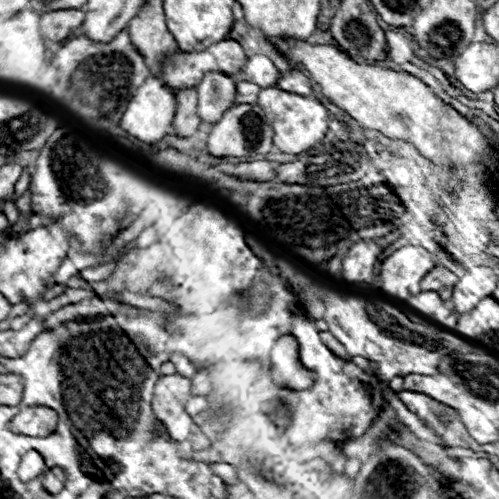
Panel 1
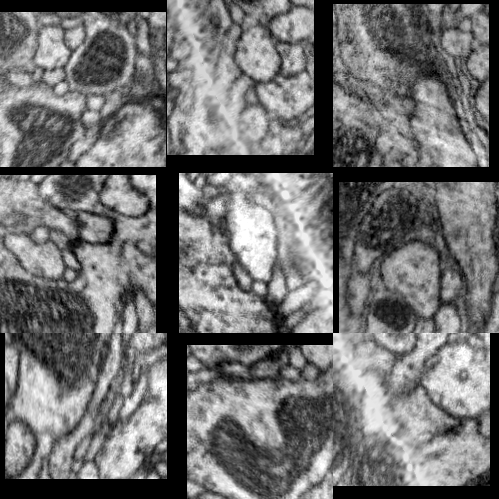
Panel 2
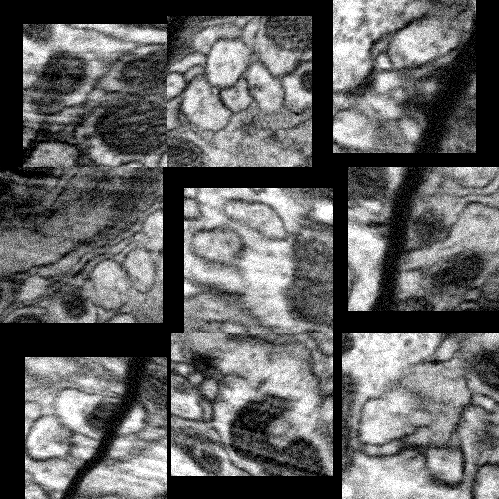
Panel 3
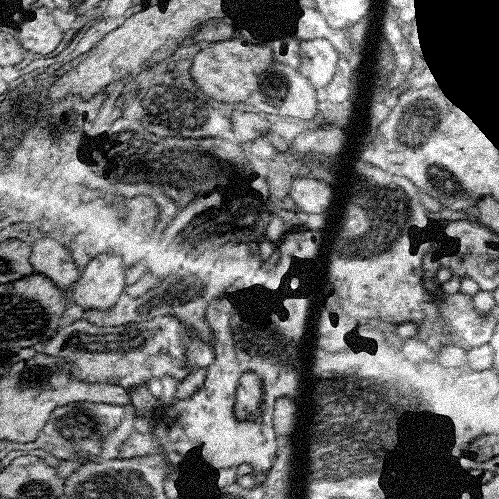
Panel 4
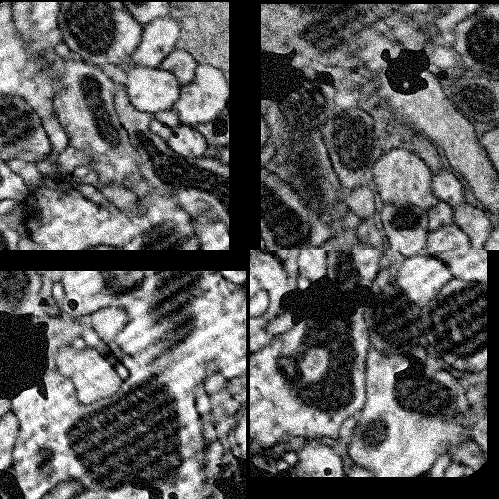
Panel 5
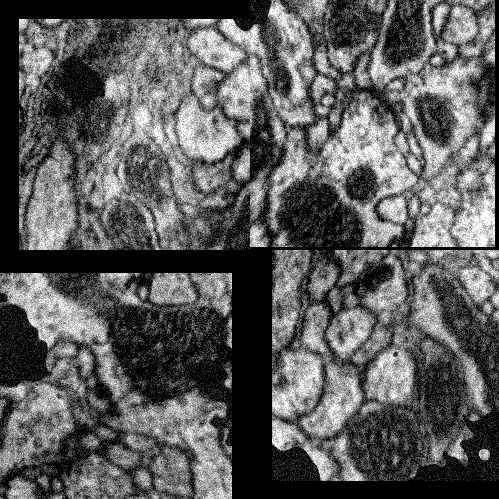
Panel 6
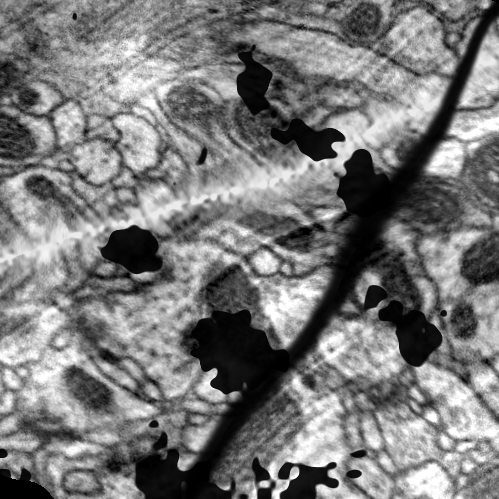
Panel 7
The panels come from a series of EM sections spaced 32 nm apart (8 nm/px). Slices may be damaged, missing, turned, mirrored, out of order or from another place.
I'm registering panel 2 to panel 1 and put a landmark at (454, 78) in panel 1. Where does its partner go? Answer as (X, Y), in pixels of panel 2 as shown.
(483, 123)

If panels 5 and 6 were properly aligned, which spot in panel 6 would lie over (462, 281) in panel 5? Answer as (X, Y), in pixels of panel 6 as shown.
(359, 411)

